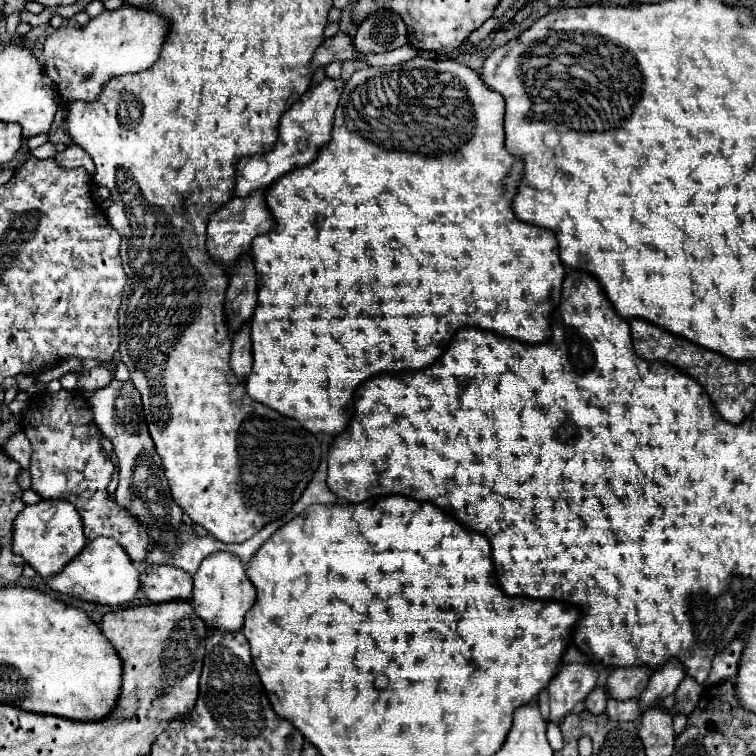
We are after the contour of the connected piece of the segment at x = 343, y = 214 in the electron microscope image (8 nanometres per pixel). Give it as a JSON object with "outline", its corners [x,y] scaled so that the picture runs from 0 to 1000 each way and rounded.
{"outline":[[[550,73],[516,91],[484,89],[471,94],[455,112],[442,155],[439,184],[421,200],[421,208],[410,218],[386,224],[352,253],[352,271],[365,290],[365,303],[362,308],[341,311],[333,319],[333,345],[341,364],[341,403],[331,425],[336,485],[325,504],[328,522],[357,541],[365,541],[376,552],[392,554],[402,567],[410,567],[410,573],[447,575],[463,560],[463,546],[468,546],[466,522],[481,501],[571,483],[585,467],[585,455],[593,456],[601,435],[608,435],[611,430],[643,435],[693,454],[722,451],[722,446],[728,446],[725,419],[738,406],[749,356],[738,340],[733,308],[693,295],[677,282],[675,269],[688,231],[690,216],[667,194],[667,131],[661,123],[643,118],[632,97],[622,89],[598,78],[574,81]]]}

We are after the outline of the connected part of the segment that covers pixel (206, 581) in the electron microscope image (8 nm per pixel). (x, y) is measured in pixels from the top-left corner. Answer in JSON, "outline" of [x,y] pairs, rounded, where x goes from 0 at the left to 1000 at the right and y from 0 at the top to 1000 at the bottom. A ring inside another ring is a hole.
{"outline":[[[307,731],[275,734],[257,761],[257,787],[254,800],[262,816],[272,821],[275,829],[288,829],[294,835],[315,835],[323,824],[325,808],[339,795],[339,779],[325,761],[323,745]]]}

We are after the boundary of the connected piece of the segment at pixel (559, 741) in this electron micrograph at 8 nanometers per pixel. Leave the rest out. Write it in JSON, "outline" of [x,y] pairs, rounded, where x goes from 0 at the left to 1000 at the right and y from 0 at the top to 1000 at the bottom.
{"outline":[[[725,954],[725,967],[722,970],[725,970],[725,980],[728,980],[730,991],[741,993],[743,985],[746,985],[746,978],[743,978],[743,967],[738,964],[738,959],[730,956],[730,954]]]}

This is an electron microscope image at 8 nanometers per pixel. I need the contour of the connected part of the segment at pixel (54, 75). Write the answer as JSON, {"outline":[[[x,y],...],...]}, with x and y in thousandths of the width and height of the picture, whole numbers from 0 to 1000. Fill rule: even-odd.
{"outline":[[[161,7],[153,15],[138,15],[135,20],[119,25],[114,36],[79,36],[74,38],[58,57],[58,91],[61,99],[74,110],[79,128],[85,134],[127,134],[138,118],[138,112],[159,99],[172,99],[196,91],[212,70],[222,41],[222,30],[212,25],[206,17],[196,12],[177,12],[172,7]]]}

